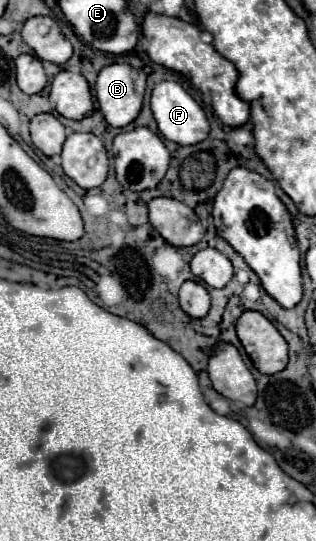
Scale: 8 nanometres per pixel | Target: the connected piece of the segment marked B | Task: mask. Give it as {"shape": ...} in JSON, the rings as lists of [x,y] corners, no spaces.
{"shape":[[[129,64],[105,66],[97,76],[95,94],[107,124],[123,128],[131,124],[141,110],[145,96],[145,74]]]}

